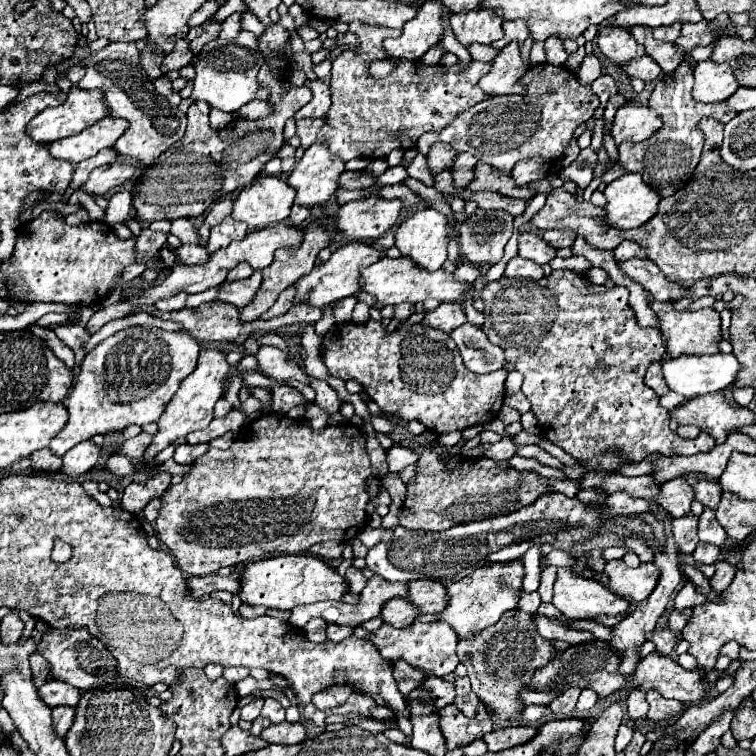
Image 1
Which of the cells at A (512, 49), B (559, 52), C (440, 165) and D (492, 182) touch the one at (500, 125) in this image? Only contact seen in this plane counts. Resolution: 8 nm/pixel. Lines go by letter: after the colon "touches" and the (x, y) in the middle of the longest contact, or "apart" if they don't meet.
A: touches (500, 95)
B: touches (555, 64)
C: touches (445, 143)
D: touches (494, 167)

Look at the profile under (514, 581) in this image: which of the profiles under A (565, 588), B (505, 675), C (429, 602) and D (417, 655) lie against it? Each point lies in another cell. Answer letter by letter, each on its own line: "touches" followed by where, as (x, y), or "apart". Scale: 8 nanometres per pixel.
A: apart
B: touches (490, 625)
C: touches (447, 602)
D: touches (450, 627)

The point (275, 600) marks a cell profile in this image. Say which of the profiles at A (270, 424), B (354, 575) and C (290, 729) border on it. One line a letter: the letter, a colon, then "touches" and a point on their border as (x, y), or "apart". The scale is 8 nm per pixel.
A: touches (273, 556)
B: touches (348, 584)
C: apart

